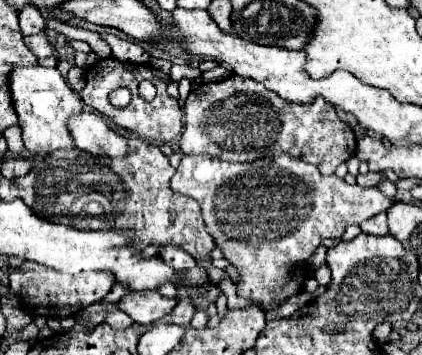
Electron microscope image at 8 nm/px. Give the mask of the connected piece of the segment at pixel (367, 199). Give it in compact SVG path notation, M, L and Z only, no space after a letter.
M184 155L170 185L172 191L194 197L200 203L208 233L222 249L224 259L240 273L236 283L238 295L246 301L258 303L264 311L276 311L284 301L302 291L304 283L294 283L294 279L302 279L304 275L306 281L310 277L310 269L304 269L302 273L300 269L296 271L296 267L308 263L316 247L326 237L340 237L346 225L358 225L376 213L388 211L392 203L400 203L396 197L386 197L378 187L362 187L358 183L348 185L336 175L322 175L314 165L308 165L292 155L278 155L272 159L266 157L254 163L228 163L216 157Z

